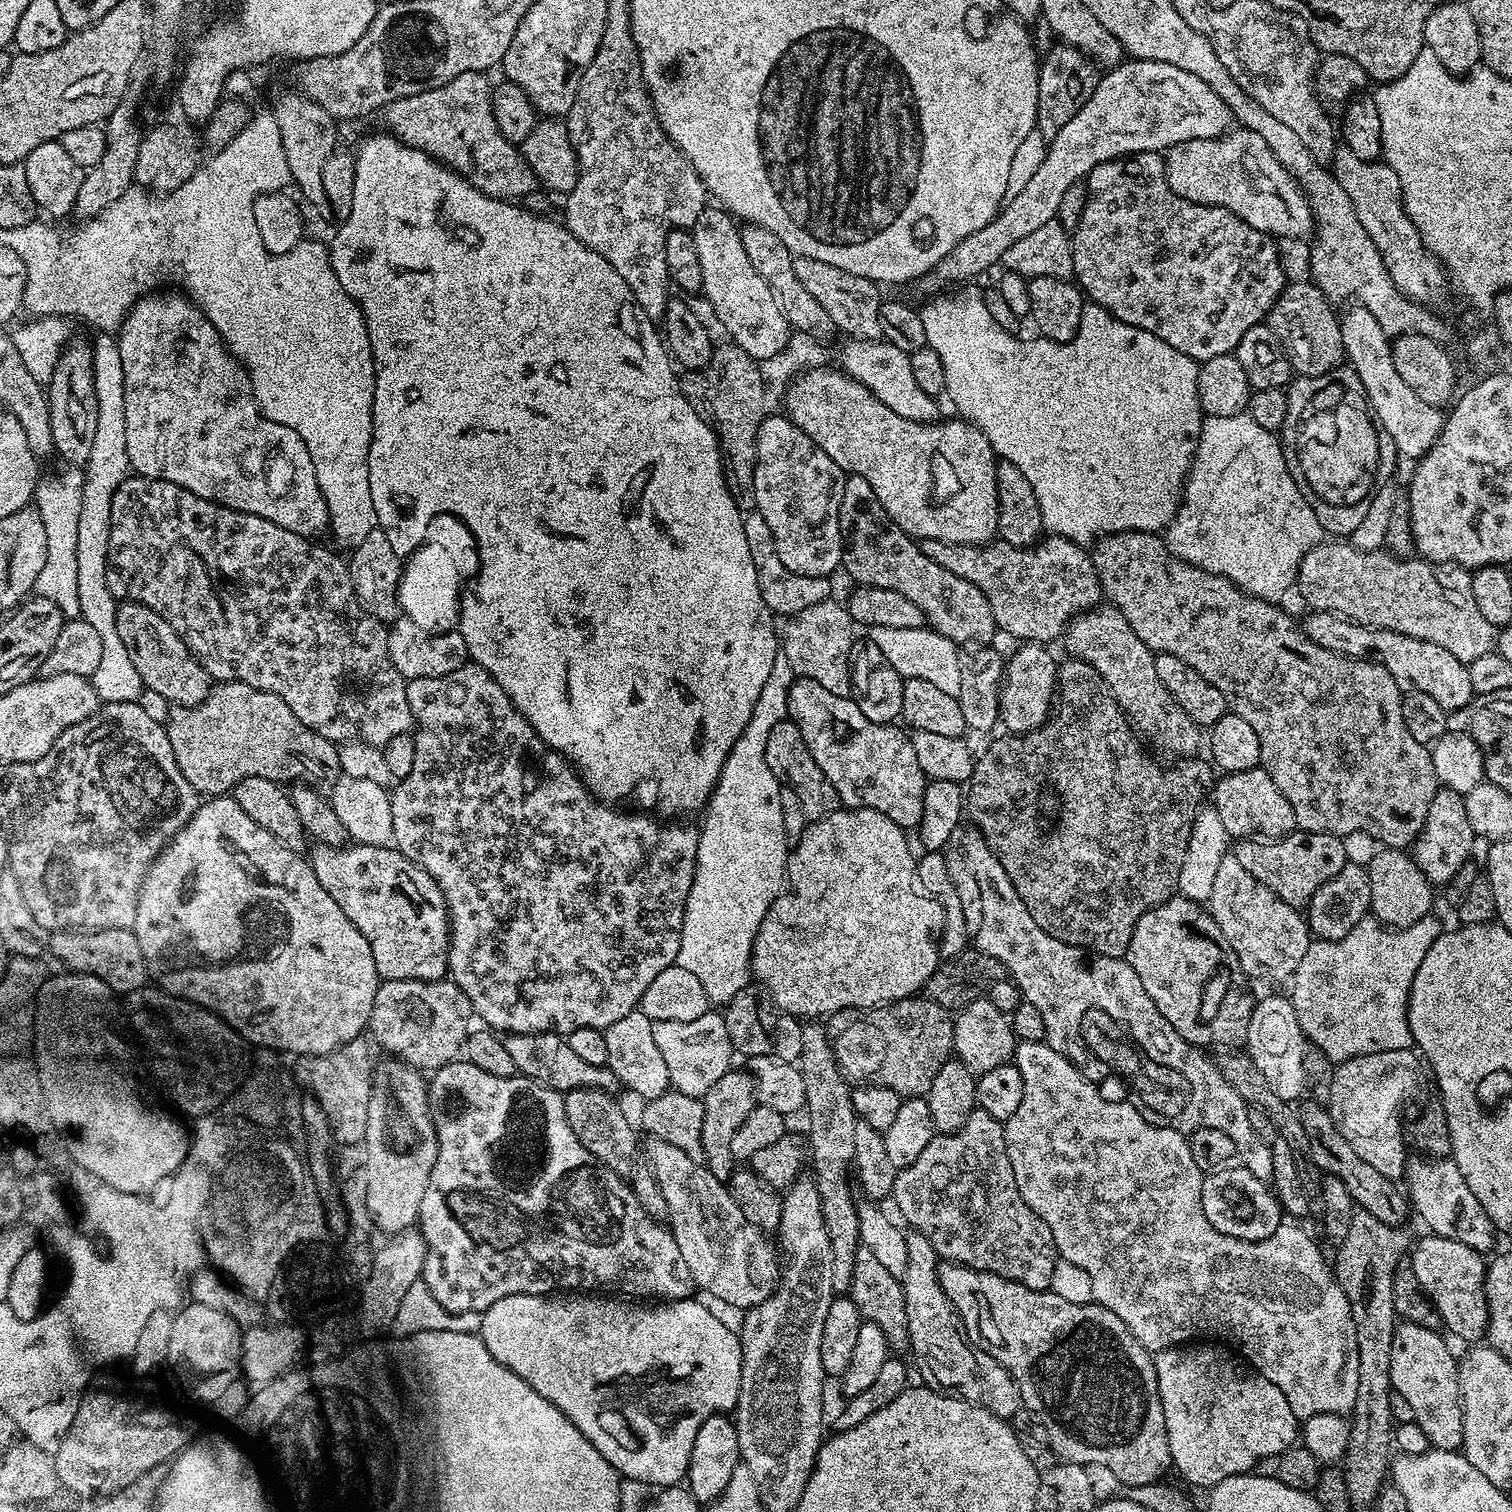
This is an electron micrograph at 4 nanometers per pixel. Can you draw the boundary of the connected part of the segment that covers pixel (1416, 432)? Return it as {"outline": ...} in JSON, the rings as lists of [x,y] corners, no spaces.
{"outline":[[[1356,302],[1348,307],[1352,306],[1340,316],[1342,346],[1347,363],[1356,371],[1358,378],[1362,378],[1368,404],[1383,435],[1394,442],[1397,453],[1403,459],[1405,456],[1411,462],[1419,461],[1440,437],[1444,429],[1445,413],[1430,406],[1430,402],[1422,402],[1422,398],[1418,398],[1418,394],[1414,394],[1414,390],[1402,382],[1398,370],[1394,370],[1390,333],[1378,326],[1378,318],[1374,318],[1374,314],[1370,314],[1364,304]]]}

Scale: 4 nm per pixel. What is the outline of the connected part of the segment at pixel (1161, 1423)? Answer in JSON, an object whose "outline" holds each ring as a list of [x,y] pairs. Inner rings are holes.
{"outline":[[[944,1262],[939,1265],[938,1271],[942,1290],[948,1295],[950,1302],[960,1315],[960,1321],[964,1323],[965,1336],[973,1346],[979,1345],[983,1351],[989,1352],[1003,1368],[1008,1369],[1020,1391],[1021,1405],[1029,1408],[1040,1419],[1042,1426],[1046,1426],[1047,1447],[1051,1448],[1061,1461],[1083,1465],[1099,1462],[1100,1465],[1107,1466],[1118,1477],[1118,1482],[1125,1489],[1145,1487],[1147,1484],[1155,1484],[1165,1479],[1164,1471],[1172,1468],[1172,1459],[1170,1458],[1170,1442],[1166,1434],[1166,1414],[1162,1414],[1162,1398],[1158,1394],[1156,1361],[1153,1353],[1144,1348],[1142,1342],[1138,1342],[1138,1338],[1134,1338],[1134,1334],[1130,1334],[1126,1322],[1122,1322],[1122,1318],[1118,1318],[1118,1314],[1106,1310],[1101,1304],[1095,1302],[1087,1304],[1066,1302],[1066,1298],[1058,1298],[1058,1294],[1054,1294],[1051,1290],[1035,1292],[1013,1280],[1007,1280],[993,1272],[979,1272],[966,1267],[965,1264]]]}

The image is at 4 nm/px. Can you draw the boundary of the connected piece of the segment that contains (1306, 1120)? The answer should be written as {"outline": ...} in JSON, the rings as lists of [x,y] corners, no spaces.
{"outline":[[[1308,1102],[1300,1112],[1300,1124],[1304,1127],[1304,1136],[1308,1139],[1308,1152],[1312,1155],[1313,1162],[1321,1168],[1321,1173],[1339,1178],[1344,1183],[1356,1208],[1374,1214],[1378,1222],[1397,1226],[1405,1223],[1403,1220],[1407,1218],[1408,1212],[1410,1216],[1410,1201],[1405,1189],[1397,1181],[1378,1174],[1378,1170],[1374,1170],[1374,1166],[1368,1165],[1363,1158],[1358,1158],[1358,1153],[1350,1147],[1350,1142],[1342,1138],[1338,1126],[1323,1103]]]}

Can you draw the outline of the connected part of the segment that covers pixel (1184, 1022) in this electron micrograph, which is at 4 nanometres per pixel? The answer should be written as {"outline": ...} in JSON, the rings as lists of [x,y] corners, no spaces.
{"outline":[[[1173,898],[1150,909],[1134,926],[1134,934],[1130,938],[1130,946],[1126,959],[1138,974],[1146,994],[1154,998],[1154,1006],[1192,1044],[1224,1044],[1220,1046],[1240,1046],[1247,1041],[1248,1027],[1254,1007],[1254,996],[1248,993],[1246,977],[1230,942],[1226,942],[1226,934],[1214,922],[1211,912],[1205,910],[1197,901]]]}

